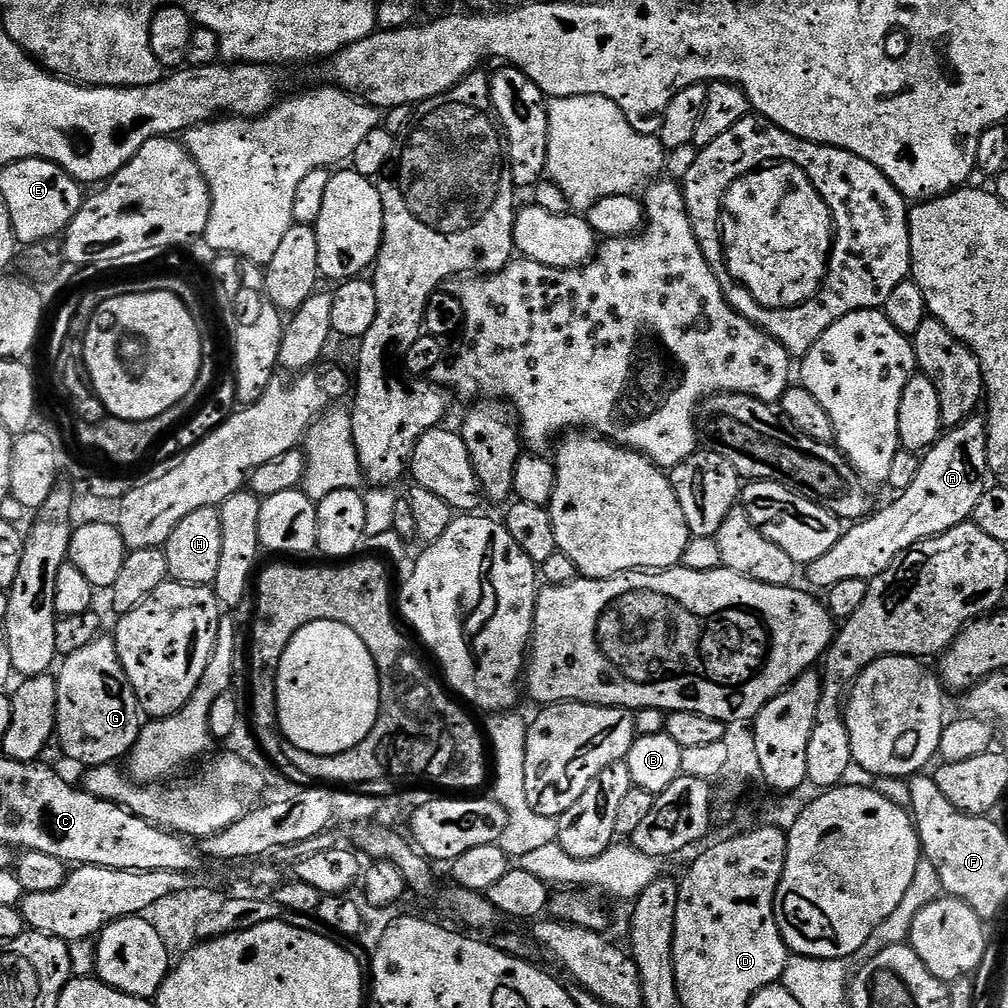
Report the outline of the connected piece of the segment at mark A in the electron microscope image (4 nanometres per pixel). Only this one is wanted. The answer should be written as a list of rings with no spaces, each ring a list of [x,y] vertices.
[[[977,414],[962,422],[960,427],[945,431],[940,439],[923,453],[914,482],[910,482],[905,492],[892,498],[896,500],[890,501],[881,512],[873,511],[863,520],[849,523],[831,550],[826,550],[822,558],[814,558],[814,562],[806,565],[808,580],[813,584],[811,587],[827,590],[838,586],[838,582],[846,582],[849,578],[862,578],[870,582],[875,576],[887,570],[899,556],[909,552],[919,540],[941,536],[946,530],[971,521],[974,506],[978,506],[978,498],[982,498],[986,487],[984,476],[986,477],[987,472],[988,426],[985,417]]]

